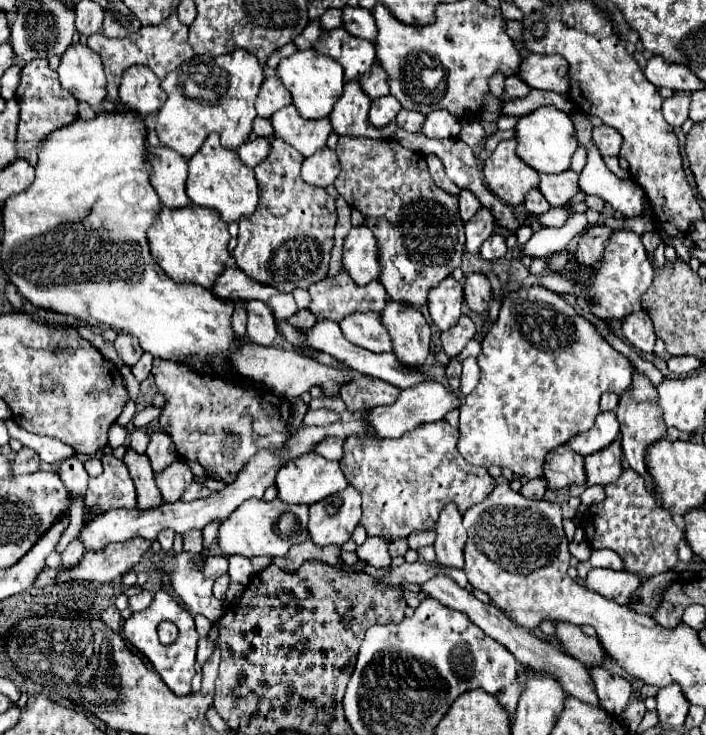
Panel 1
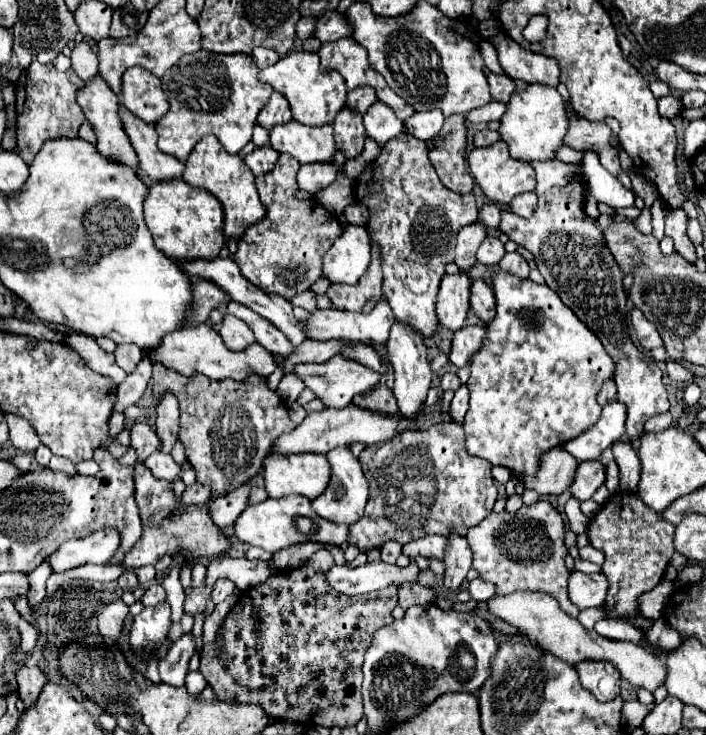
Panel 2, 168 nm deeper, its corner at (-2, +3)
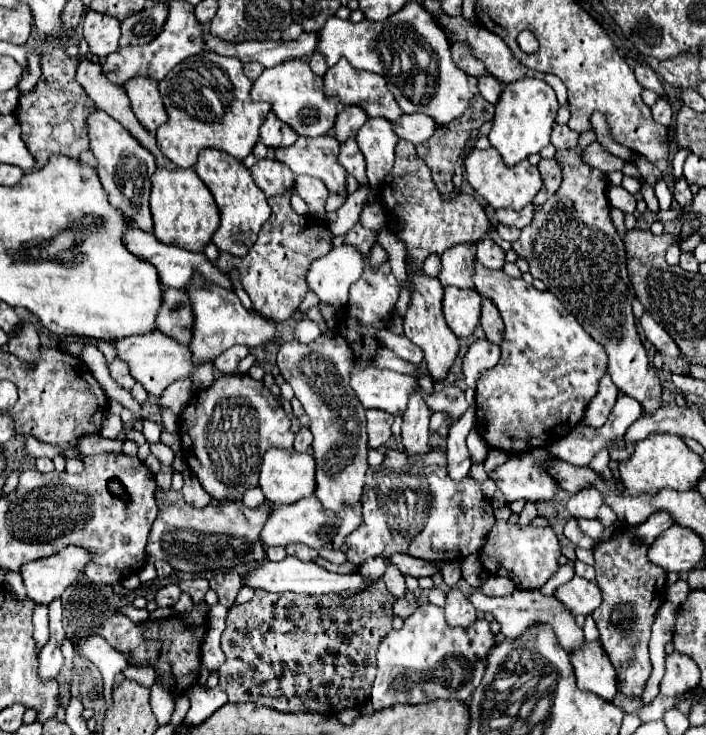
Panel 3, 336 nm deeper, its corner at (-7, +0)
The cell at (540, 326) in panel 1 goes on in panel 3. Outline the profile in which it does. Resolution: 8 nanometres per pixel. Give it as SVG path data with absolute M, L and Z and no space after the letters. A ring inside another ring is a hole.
M478 263L474 273L474 287L484 297L494 301L506 325L504 341L500 343L502 355L498 365L482 371L476 381L476 429L492 449L504 453L516 455L546 447L550 441L570 433L584 419L588 407L586 403L594 399L594 391L598 391L598 383L606 375L606 353L548 289L538 291L524 279L514 279L504 271L492 271Z

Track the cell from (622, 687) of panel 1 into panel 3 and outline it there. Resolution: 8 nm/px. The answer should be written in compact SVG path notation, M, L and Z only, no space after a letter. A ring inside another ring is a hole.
M586 641L570 655L576 673L576 683L582 691L592 691L606 701L618 693L618 673L606 651L596 641Z

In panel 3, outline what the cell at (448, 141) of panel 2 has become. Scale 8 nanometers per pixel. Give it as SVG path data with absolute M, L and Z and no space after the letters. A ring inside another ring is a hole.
M476 95L476 97L474 97L474 103L470 103L470 107L468 107L468 111L466 111L464 115L460 115L460 117L454 119L454 121L450 121L446 127L436 127L432 139L428 139L428 141L416 145L418 155L420 155L422 159L426 159L428 167L432 169L434 183L436 183L436 187L438 187L440 193L444 193L444 195L456 193L456 185L454 185L454 181L452 181L452 179L454 179L454 173L456 173L456 163L458 163L458 159L460 159L460 155L462 155L462 151L464 151L464 147L466 147L466 141L470 139L470 133L472 133L474 129L478 129L482 123L490 121L490 119L494 117L494 109L496 109L496 107L494 107L492 103L488 103L482 95Z

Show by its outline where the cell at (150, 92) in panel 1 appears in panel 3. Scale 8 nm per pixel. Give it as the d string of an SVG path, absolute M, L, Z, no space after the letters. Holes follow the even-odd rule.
M134 77L124 87L138 121L150 133L156 133L156 129L168 121L168 113L158 91L158 81L150 77Z

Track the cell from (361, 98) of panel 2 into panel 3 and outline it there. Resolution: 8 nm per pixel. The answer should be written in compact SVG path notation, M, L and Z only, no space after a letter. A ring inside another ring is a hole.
M346 105L344 109L342 109L342 113L338 113L338 119L336 119L336 139L342 143L342 141L346 141L346 139L350 139L350 137L354 137L356 133L358 133L358 129L366 123L366 119L368 119L368 115L366 115L366 111L362 109L362 107L358 107L358 105Z

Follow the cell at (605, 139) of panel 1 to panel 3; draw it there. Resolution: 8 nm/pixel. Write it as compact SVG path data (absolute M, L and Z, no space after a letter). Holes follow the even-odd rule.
M554 125L552 131L552 145L556 149L574 149L578 147L578 133L572 131L568 125Z

